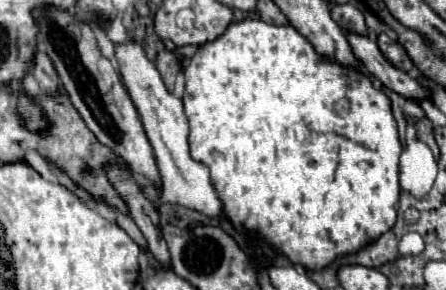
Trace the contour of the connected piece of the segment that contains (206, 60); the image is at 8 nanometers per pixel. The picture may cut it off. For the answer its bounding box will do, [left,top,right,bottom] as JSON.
[183,17,401,271]

